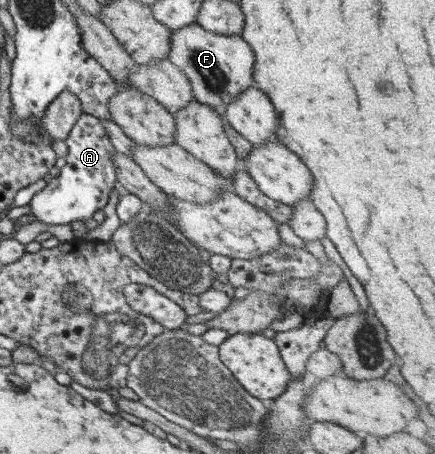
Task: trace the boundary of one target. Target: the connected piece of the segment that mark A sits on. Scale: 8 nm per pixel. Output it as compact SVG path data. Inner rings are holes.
M81 113L64 140L67 154L59 162L59 173L38 191L29 202L28 215L46 225L66 225L72 221L86 220L108 203L116 182L112 144L100 120L88 113Z

